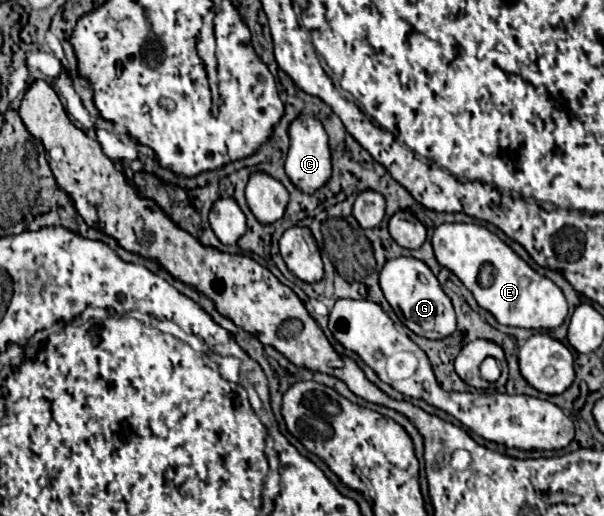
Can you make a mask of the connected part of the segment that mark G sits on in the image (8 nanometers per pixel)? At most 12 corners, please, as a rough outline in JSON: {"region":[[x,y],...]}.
{"region":[[414,257],[384,265],[380,287],[420,337],[456,331],[450,297]]}

